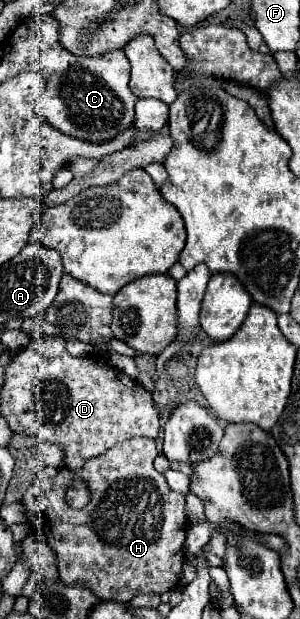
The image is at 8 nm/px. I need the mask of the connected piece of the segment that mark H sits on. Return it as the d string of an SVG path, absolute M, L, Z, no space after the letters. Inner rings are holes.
M129 439L107 449L99 457L91 457L91 461L83 463L79 473L71 473L67 467L63 467L53 479L35 479L27 489L23 505L31 507L39 519L47 521L47 545L57 555L57 567L63 583L87 583L99 599L113 599L123 603L129 603L135 595L141 593L167 593L179 583L181 567L185 561L183 543L187 535L185 495L169 489L165 477L153 467L155 457L155 439ZM73 477L81 477L91 493L91 499L83 509L73 509L65 501L65 491L69 489Z

